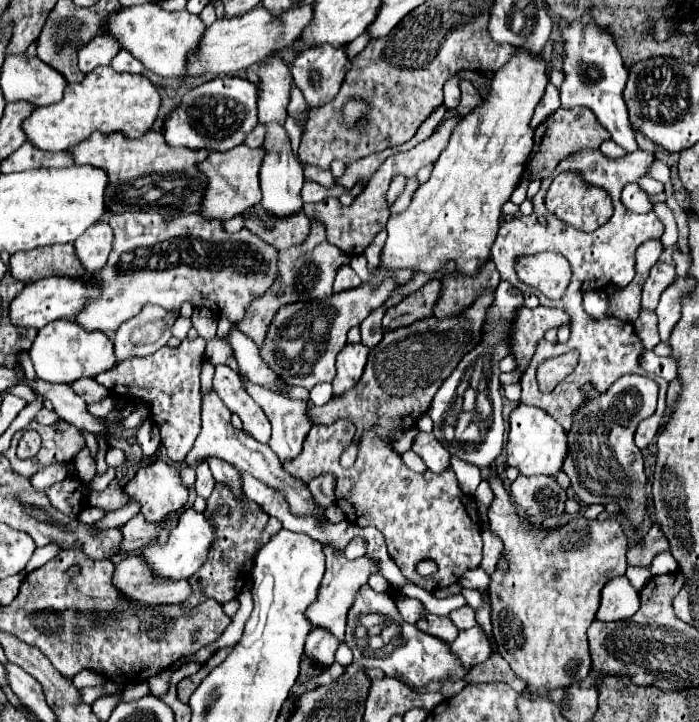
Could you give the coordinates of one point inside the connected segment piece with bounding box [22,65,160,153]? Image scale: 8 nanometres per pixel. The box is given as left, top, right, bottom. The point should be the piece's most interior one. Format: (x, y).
(109, 102)

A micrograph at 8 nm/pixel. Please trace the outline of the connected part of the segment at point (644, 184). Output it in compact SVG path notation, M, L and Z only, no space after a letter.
M642 177L642 181L638 183L638 187L646 193L662 193L664 191L664 185L656 179L650 179L650 177Z

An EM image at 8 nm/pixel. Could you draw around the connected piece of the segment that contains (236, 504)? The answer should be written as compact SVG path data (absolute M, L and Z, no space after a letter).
M216 483L214 493L206 501L204 515L210 517L210 521L214 521L214 527L216 527L214 545L210 547L208 559L202 565L202 569L198 569L198 573L194 573L188 579L192 593L182 603L182 609L192 609L198 603L206 601L206 597L212 597L220 603L236 599L238 593L242 591L242 587L250 581L250 573L252 573L252 565L254 565L254 553L260 545L260 535L268 523L268 515L258 505L254 505L254 501L236 499L232 495L232 491L220 483Z

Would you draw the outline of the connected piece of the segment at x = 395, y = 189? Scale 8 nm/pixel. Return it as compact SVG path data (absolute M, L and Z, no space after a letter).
M398 175L398 177L394 177L394 179L392 179L390 189L388 189L388 195L386 195L386 199L388 199L388 203L390 203L390 205L396 201L396 197L400 195L400 191L404 189L404 183L406 183L406 177L402 177L402 175Z

